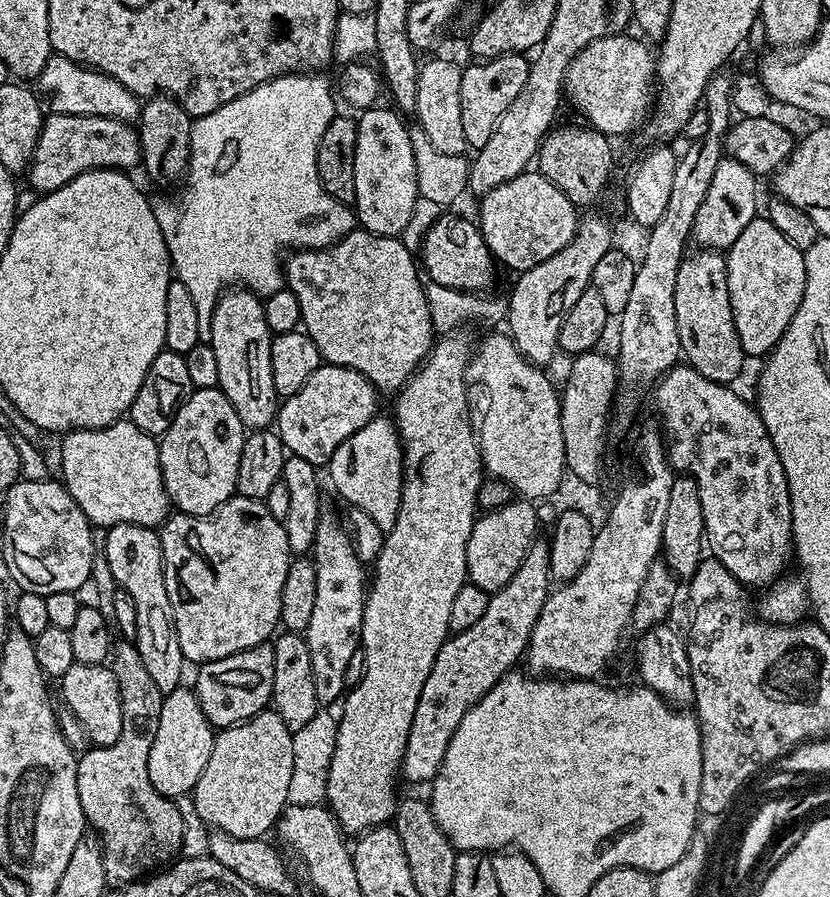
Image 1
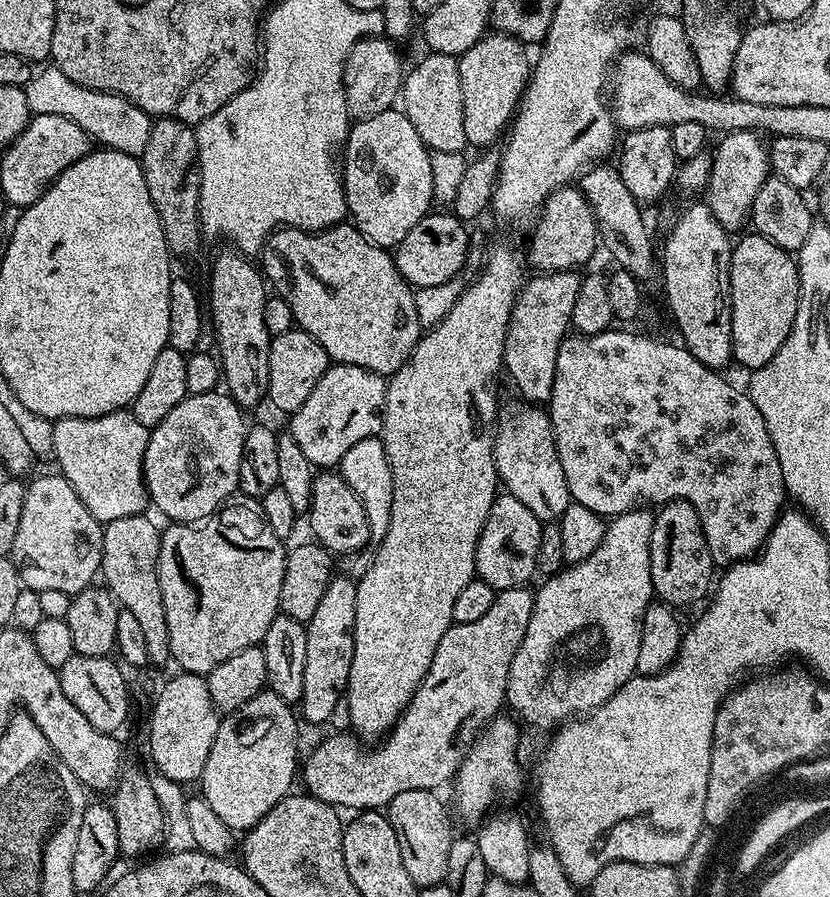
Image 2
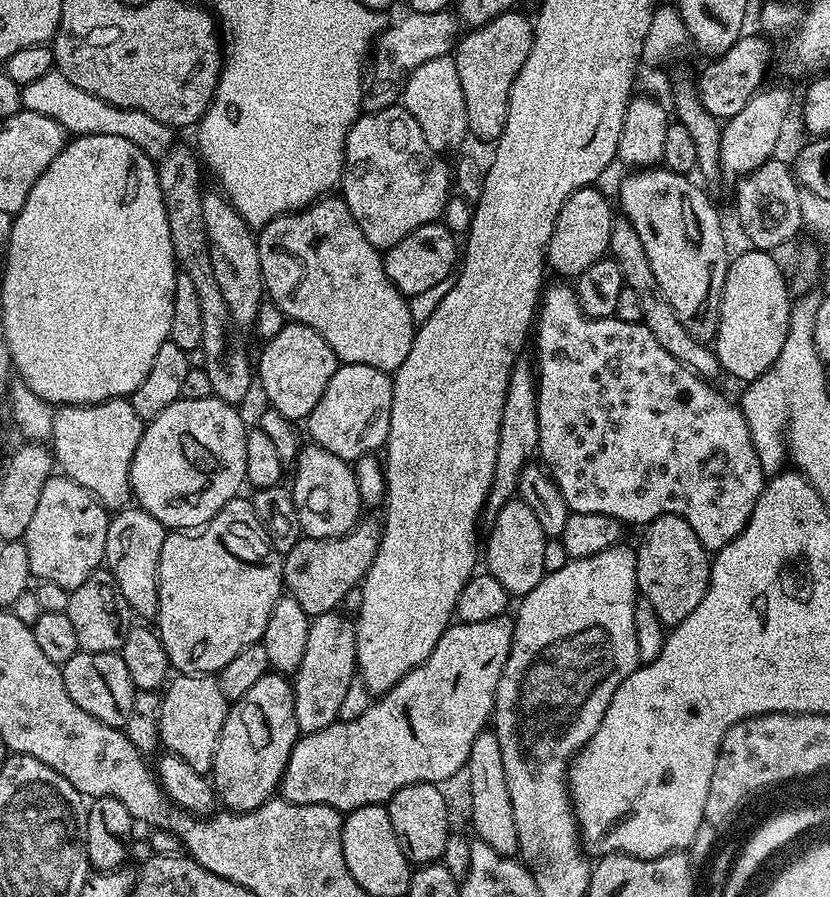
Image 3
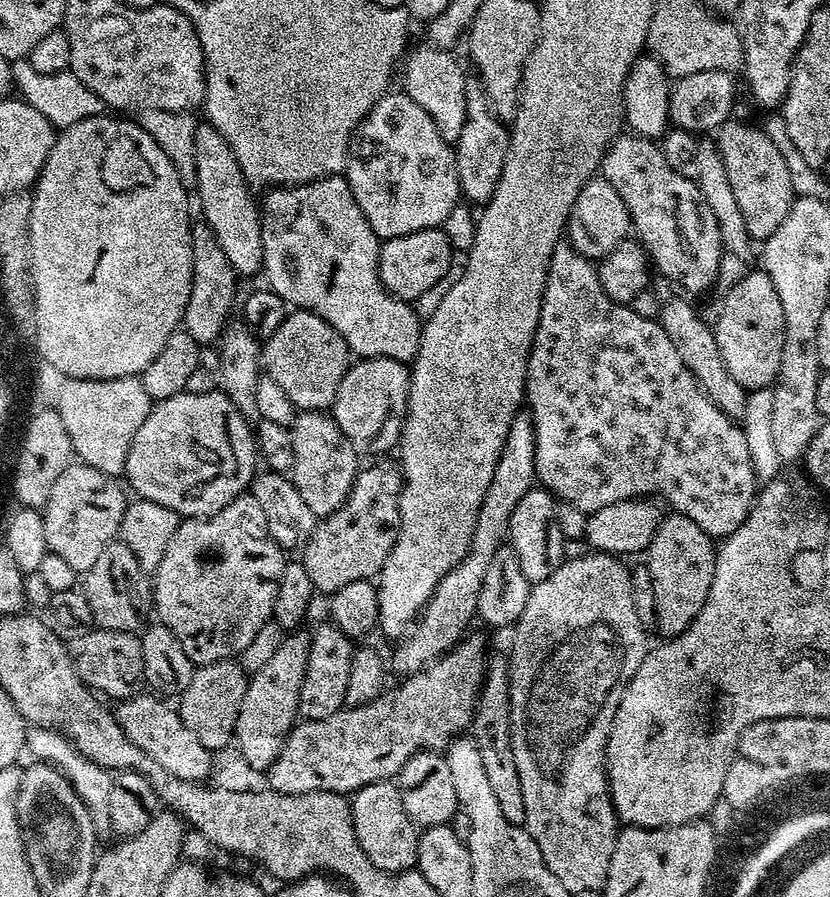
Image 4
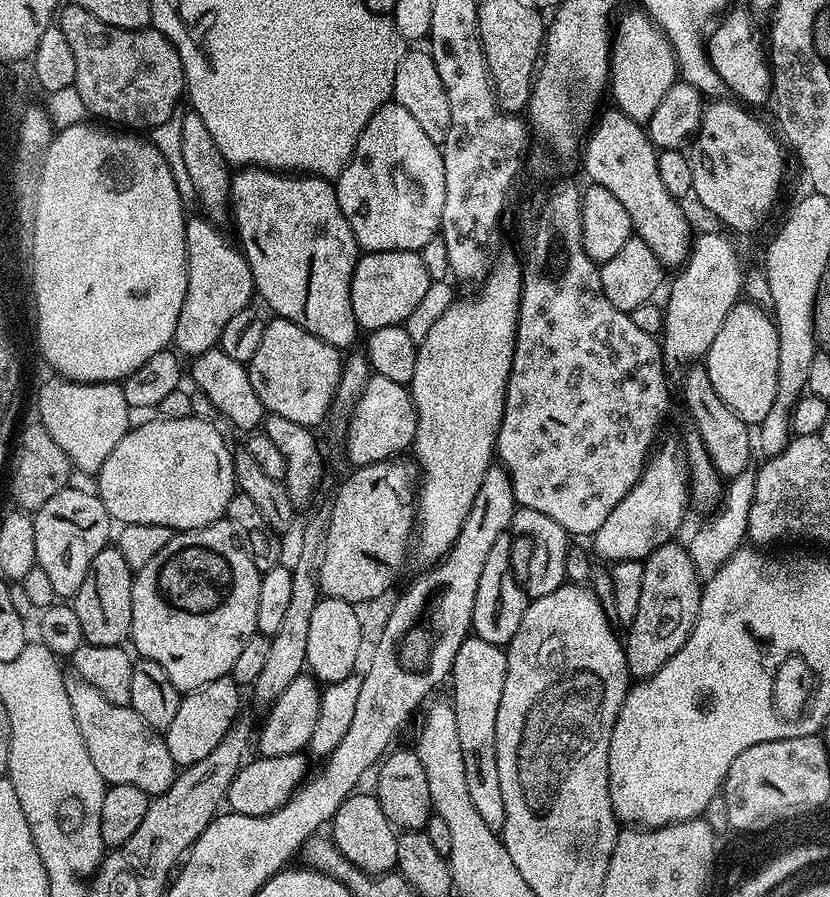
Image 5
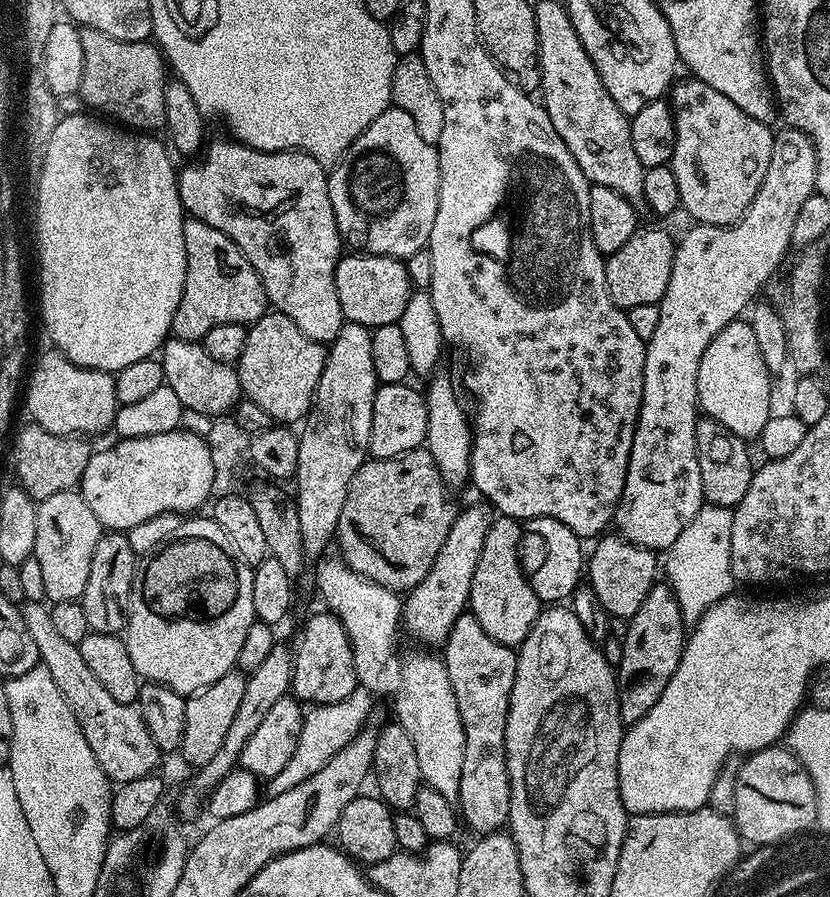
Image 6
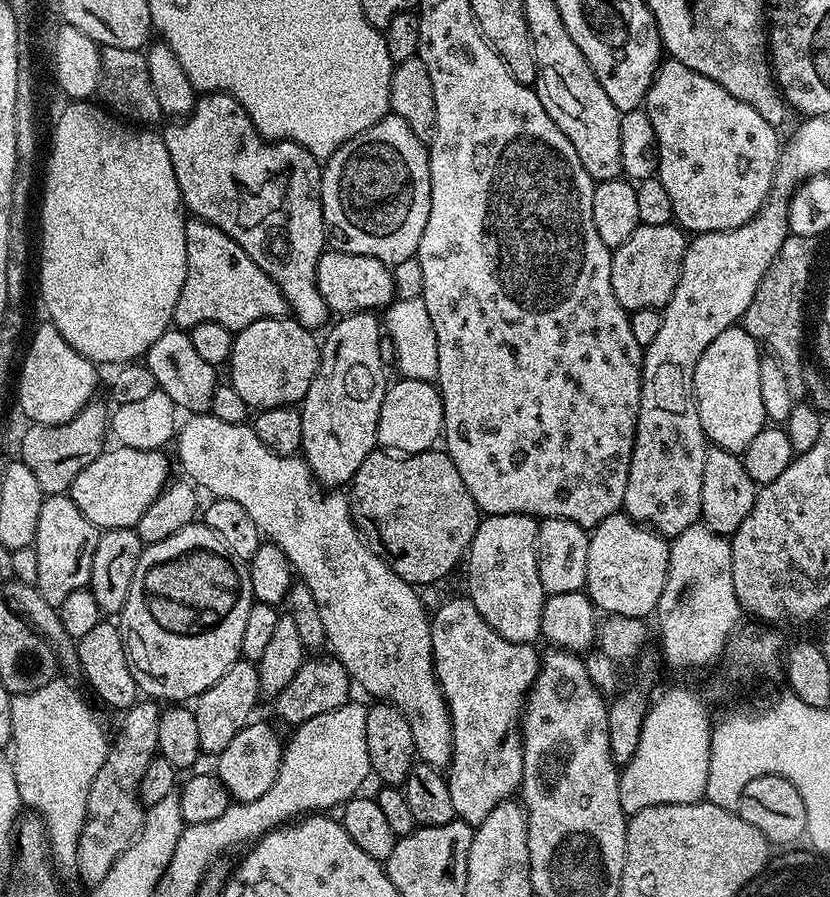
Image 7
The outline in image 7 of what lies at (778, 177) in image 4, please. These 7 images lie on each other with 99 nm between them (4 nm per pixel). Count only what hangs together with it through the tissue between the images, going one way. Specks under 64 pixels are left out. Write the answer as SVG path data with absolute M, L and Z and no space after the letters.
M665 59L656 69L656 77L644 100L650 122L656 135L658 153L658 179L670 194L674 205L674 220L685 233L725 232L734 230L758 214L772 189L772 179L776 173L776 163L782 147L781 137L754 106L746 106L739 98L734 98L730 90L722 90L718 82L682 66L682 62Z

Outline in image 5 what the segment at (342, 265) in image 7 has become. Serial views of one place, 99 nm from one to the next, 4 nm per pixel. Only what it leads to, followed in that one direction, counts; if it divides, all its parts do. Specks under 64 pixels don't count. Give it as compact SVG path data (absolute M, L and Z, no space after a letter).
M364 252L357 259L356 269L350 282L350 306L356 319L357 329L368 328L369 333L380 328L394 328L403 325L428 287L434 283L423 266L420 252Z

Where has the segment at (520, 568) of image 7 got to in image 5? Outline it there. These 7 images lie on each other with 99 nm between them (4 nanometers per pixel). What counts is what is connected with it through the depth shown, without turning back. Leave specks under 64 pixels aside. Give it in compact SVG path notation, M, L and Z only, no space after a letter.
M505 534L494 542L490 554L482 565L482 578L478 578L478 594L474 594L474 614L472 615L471 631L478 638L491 644L507 646L518 632L518 626L524 617L524 611L530 603L521 581L512 573L512 540Z

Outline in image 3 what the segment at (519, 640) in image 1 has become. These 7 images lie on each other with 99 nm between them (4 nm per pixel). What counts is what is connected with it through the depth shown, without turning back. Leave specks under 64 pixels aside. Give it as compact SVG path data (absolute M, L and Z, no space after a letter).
M505 614L486 622L453 622L438 638L438 646L424 662L383 693L365 712L353 720L341 718L317 732L305 732L297 739L286 762L278 792L295 804L325 804L347 814L371 804L387 805L390 797L408 784L443 785L443 780L465 771L474 738L489 727L496 706L498 678L510 658L515 619Z

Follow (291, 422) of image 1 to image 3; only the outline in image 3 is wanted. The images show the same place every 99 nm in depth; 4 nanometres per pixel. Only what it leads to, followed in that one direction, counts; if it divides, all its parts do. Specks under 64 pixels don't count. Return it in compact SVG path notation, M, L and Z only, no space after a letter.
M341 363L334 378L326 386L326 394L318 398L318 406L306 421L307 439L311 443L338 454L338 458L355 462L361 456L383 449L388 442L392 409L392 376L374 366Z

